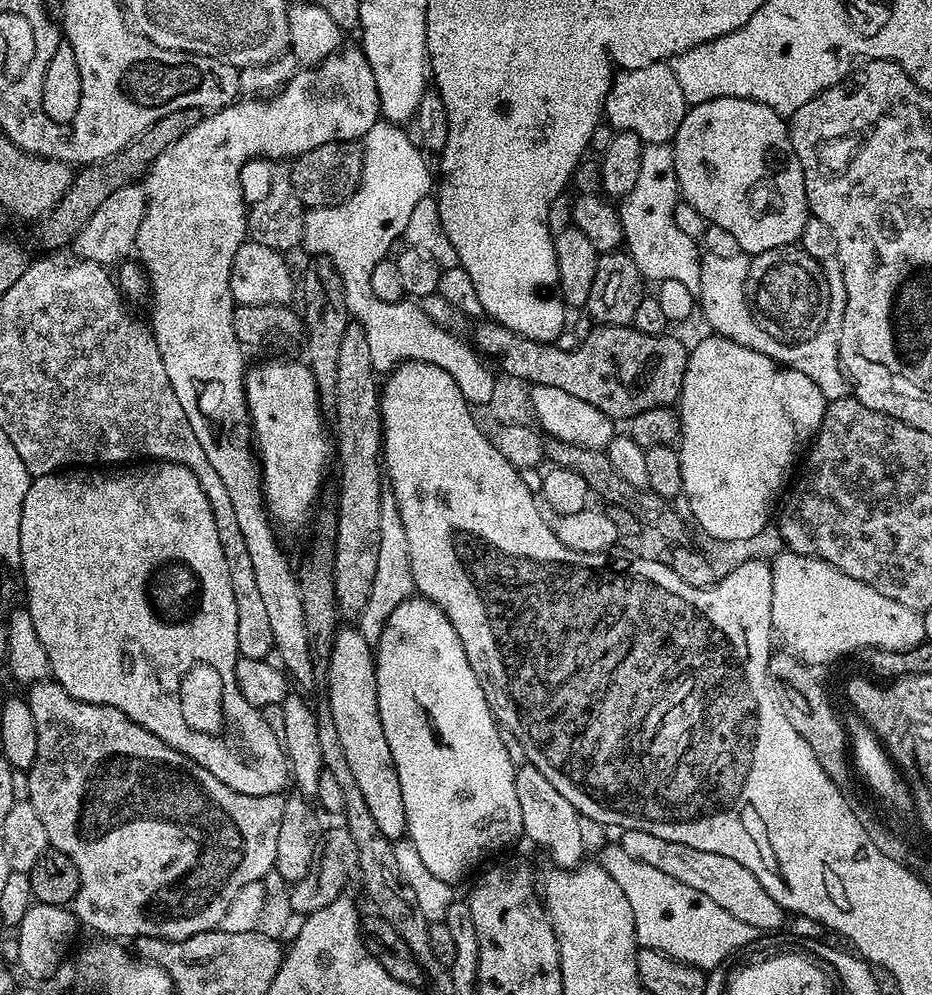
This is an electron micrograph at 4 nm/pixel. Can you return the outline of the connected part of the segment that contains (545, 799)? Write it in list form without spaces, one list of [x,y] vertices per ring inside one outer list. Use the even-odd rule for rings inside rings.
[[[521,764],[517,767],[514,790],[518,790],[518,806],[522,809],[523,835],[529,836],[538,847],[548,848],[548,856],[553,860],[551,863],[555,867],[577,867],[585,859],[583,828],[585,825],[582,823],[580,813],[574,810],[574,806],[570,806],[570,802],[566,802],[566,798],[562,798],[562,794],[558,794],[558,790],[554,790],[554,782],[548,781],[546,774],[542,774],[542,770],[538,770],[533,764]]]

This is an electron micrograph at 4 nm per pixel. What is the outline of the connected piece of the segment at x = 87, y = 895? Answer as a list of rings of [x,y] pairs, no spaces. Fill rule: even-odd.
[[[51,678],[36,681],[35,684],[27,689],[27,692],[26,699],[30,706],[30,714],[34,714],[34,730],[38,730],[38,754],[34,754],[34,766],[27,769],[26,772],[29,780],[28,800],[34,806],[38,818],[42,818],[42,826],[46,826],[49,845],[51,845],[55,851],[66,854],[66,858],[70,858],[70,862],[74,862],[74,866],[78,866],[80,885],[78,886],[76,899],[73,900],[70,905],[71,911],[74,913],[77,921],[79,921],[83,927],[85,924],[86,927],[93,928],[96,932],[101,932],[101,934],[104,935],[101,937],[104,938],[150,936],[161,940],[185,940],[194,934],[202,934],[203,932],[211,932],[219,929],[220,923],[222,922],[222,914],[226,914],[226,906],[230,906],[230,901],[234,899],[234,894],[238,894],[238,890],[242,890],[242,886],[247,886],[250,882],[263,881],[265,874],[275,869],[276,851],[278,850],[278,825],[282,822],[282,806],[284,805],[285,797],[283,795],[251,796],[250,794],[238,794],[238,790],[230,790],[230,786],[226,786],[226,782],[218,782],[218,778],[214,778],[214,774],[210,774],[210,770],[198,766],[198,762],[186,758],[186,754],[178,754],[178,750],[166,746],[166,742],[162,742],[162,738],[154,738],[154,734],[150,734],[150,730],[146,730],[142,726],[138,726],[138,722],[126,718],[126,714],[122,714],[122,710],[114,710],[114,706],[98,706],[90,702],[82,702],[78,698],[66,694],[64,687],[57,684],[56,681]]]

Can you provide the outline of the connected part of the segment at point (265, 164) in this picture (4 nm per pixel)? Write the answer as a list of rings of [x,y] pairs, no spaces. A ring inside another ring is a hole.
[[[267,158],[248,160],[246,166],[242,166],[240,185],[244,202],[248,205],[250,239],[254,242],[262,242],[262,246],[270,246],[285,254],[291,253],[291,248],[299,249],[304,243],[306,207],[291,185],[289,169],[283,163]]]

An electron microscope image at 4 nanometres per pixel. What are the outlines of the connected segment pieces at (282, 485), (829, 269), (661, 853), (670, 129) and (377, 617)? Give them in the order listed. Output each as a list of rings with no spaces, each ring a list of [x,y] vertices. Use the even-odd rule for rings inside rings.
[[[268,360],[247,369],[244,377],[244,393],[248,403],[248,415],[252,417],[254,447],[258,453],[264,502],[269,515],[281,529],[300,528],[311,521],[314,509],[321,499],[320,487],[328,472],[328,463],[334,460],[334,440],[330,428],[324,425],[325,413],[320,407],[320,395],[316,389],[314,374],[307,363],[296,360]]]
[[[710,252],[703,253],[699,266],[699,290],[696,293],[700,312],[704,314],[713,333],[730,338],[739,345],[747,346],[750,350],[756,350],[760,354],[779,360],[781,364],[798,370],[822,390],[825,401],[841,400],[849,395],[850,385],[844,369],[840,367],[840,355],[838,354],[838,334],[842,314],[846,310],[846,278],[842,278],[842,266],[839,260],[833,258],[821,261],[823,278],[828,287],[828,309],[826,318],[822,322],[820,332],[809,340],[803,340],[800,344],[784,344],[774,338],[773,335],[758,326],[757,320],[750,311],[745,298],[745,280],[749,272],[750,258],[747,253],[723,258]]]
[[[623,829],[619,833],[618,843],[630,858],[638,858],[646,862],[646,866],[654,866],[654,870],[662,870],[662,874],[670,874],[670,878],[678,878],[678,882],[686,882],[698,894],[706,894],[722,906],[722,910],[730,910],[734,918],[746,922],[746,926],[754,926],[757,930],[764,928],[781,928],[786,924],[786,913],[766,890],[754,878],[746,866],[734,862],[734,858],[725,858],[722,854],[710,854],[710,850],[694,850],[694,846],[682,846],[682,842],[666,842],[666,838],[657,838],[654,834],[646,834],[646,830]]]
[[[661,62],[617,71],[604,99],[603,119],[616,132],[638,134],[645,145],[667,144],[675,138],[689,107],[682,86],[678,86],[678,78],[674,78],[671,63]]]
[[[385,490],[380,499],[382,502],[382,539],[378,542],[378,567],[374,573],[374,586],[370,589],[370,599],[366,602],[366,610],[362,612],[358,627],[362,638],[371,645],[382,638],[382,630],[386,630],[386,621],[390,614],[402,606],[402,602],[412,599],[416,592],[414,574],[410,570],[410,550],[406,544],[406,526],[402,526],[402,518],[398,514],[398,502],[392,491]]]

